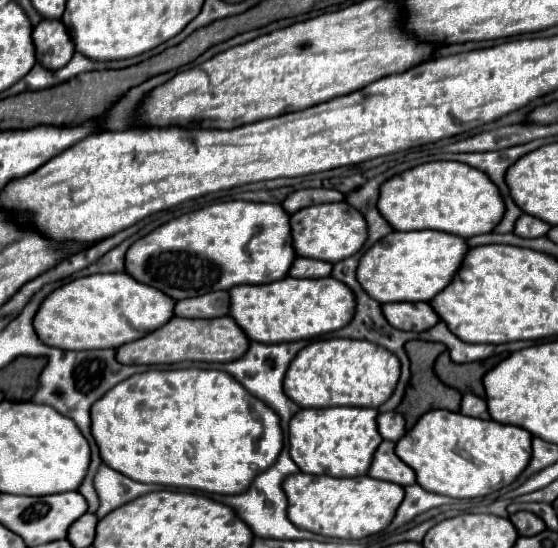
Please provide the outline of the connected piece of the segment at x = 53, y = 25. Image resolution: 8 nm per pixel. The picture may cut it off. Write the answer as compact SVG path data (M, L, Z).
M41 20L33 30L37 62L49 70L63 68L75 54L73 38L61 20Z

